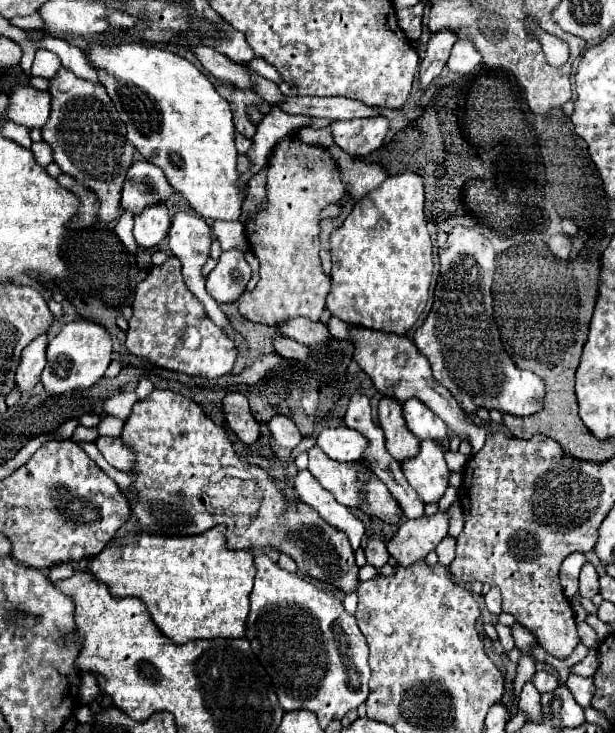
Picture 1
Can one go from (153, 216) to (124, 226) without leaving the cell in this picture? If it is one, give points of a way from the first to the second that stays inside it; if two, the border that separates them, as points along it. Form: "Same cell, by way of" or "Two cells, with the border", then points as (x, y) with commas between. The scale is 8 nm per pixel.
Two cells, with the border (133, 216), (133, 236), (135, 237), (136, 243), (139, 245), (139, 247)

